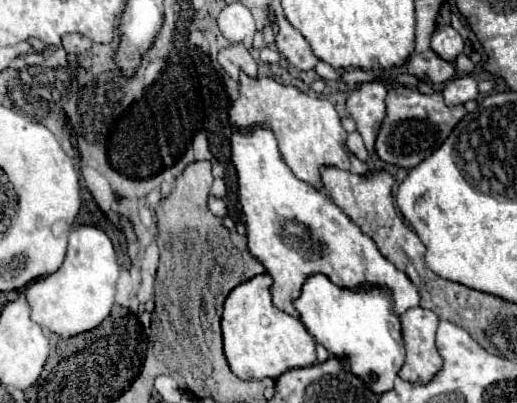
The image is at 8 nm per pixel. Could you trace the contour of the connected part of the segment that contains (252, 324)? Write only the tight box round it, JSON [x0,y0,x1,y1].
[221,275,317,379]

